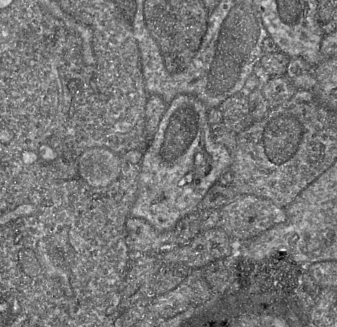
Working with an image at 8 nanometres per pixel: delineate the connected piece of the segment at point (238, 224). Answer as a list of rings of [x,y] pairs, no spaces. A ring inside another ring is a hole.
[[[238,195],[220,208],[220,225],[235,242],[245,242],[287,219],[286,210],[256,195]]]

